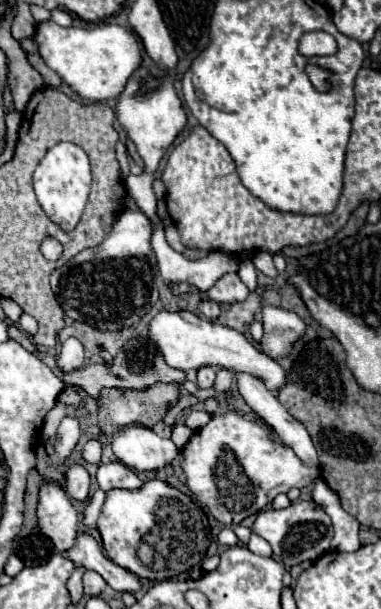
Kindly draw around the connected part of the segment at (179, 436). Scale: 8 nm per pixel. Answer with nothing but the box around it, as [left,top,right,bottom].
[172,423,194,449]

